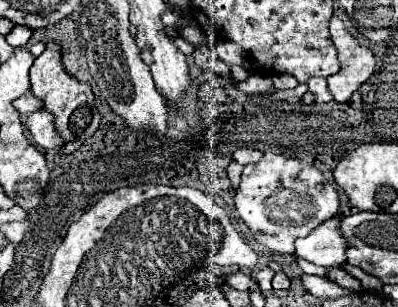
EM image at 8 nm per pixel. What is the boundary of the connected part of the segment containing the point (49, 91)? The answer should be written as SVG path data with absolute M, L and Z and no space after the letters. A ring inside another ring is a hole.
M56 41L46 43L46 49L40 57L36 57L30 69L30 85L32 93L44 101L44 109L52 111L56 129L64 137L66 143L76 139L88 139L96 133L100 125L100 113L94 105L94 93L88 83L80 83L78 79L70 77L62 65L62 47Z

